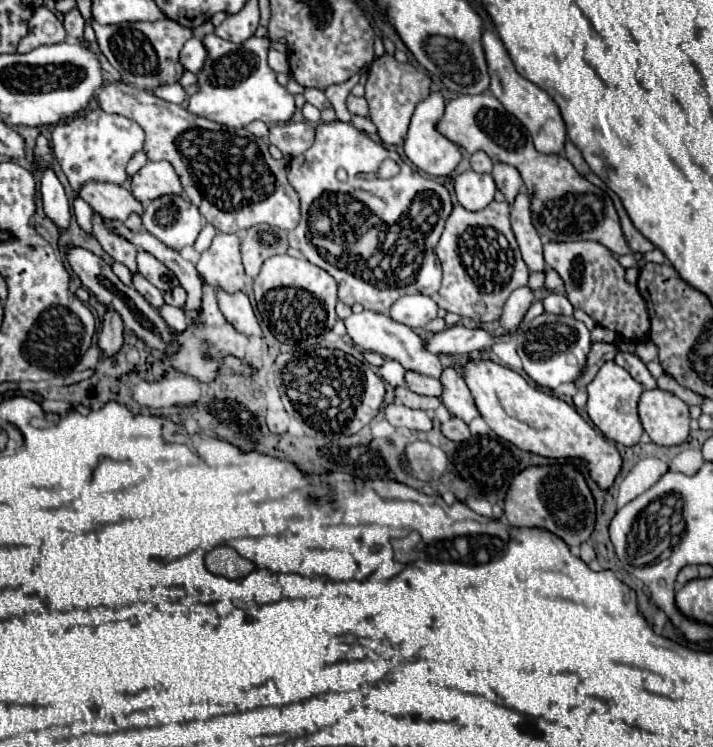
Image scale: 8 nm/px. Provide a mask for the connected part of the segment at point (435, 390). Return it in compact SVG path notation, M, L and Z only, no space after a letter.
M408 370L406 372L406 384L408 384L408 390L412 390L420 396L434 396L434 398L442 396L440 380L430 378L430 376L422 376L422 374L416 374L416 372Z

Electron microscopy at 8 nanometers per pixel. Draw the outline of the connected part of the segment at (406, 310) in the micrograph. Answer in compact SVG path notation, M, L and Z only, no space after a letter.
M416 294L416 296L402 296L400 300L396 300L390 308L390 318L406 324L408 328L424 328L430 320L436 318L438 306L432 298Z

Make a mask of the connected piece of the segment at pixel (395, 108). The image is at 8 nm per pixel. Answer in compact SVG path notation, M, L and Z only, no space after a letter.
M384 54L370 66L370 76L366 82L366 102L370 108L370 120L374 122L380 140L386 146L400 146L406 140L408 124L416 104L430 92L430 76L414 68L412 64L402 64L394 56Z

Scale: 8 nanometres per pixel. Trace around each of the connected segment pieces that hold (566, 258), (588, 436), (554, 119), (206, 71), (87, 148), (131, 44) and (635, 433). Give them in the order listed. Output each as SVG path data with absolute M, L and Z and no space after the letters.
M548 242L544 246L544 260L546 266L556 270L558 276L564 280L566 298L576 310L584 310L598 326L604 326L616 332L620 338L628 338L632 342L642 342L650 336L650 318L646 310L646 302L640 296L638 288L626 280L626 270L618 264L618 260L598 242Z
M468 362L464 376L476 400L476 408L502 440L544 458L582 458L588 462L590 478L600 486L600 490L612 488L618 472L622 470L622 456L618 456L618 448L598 434L576 412L576 408L536 386L530 386L520 374L494 362Z
M486 30L486 34L482 36L482 44L484 44L484 52L486 52L490 76L492 76L492 82L490 82L492 94L502 102L506 112L514 114L526 126L526 130L534 138L534 146L538 152L562 154L564 144L566 144L566 124L562 120L558 104L554 104L554 98L516 72L510 56L508 56L502 40L496 36L496 32Z
M206 34L202 42L206 44L208 58L198 72L198 92L188 100L188 110L192 114L230 128L244 128L254 120L262 120L266 124L286 124L292 120L296 112L294 96L286 86L278 84L276 72L268 66L268 38L252 36L242 44L234 44L220 36Z
M88 110L72 118L70 122L58 124L52 132L52 150L54 156L70 180L70 186L78 190L90 180L104 180L112 184L122 184L126 176L126 164L130 158L142 150L144 132L140 124L130 118L108 114L102 110Z
M162 18L156 22L124 22L116 26L102 26L92 20L96 42L108 62L124 76L126 82L138 88L156 88L160 84L176 84L184 68L178 62L178 52L192 38L192 30L174 20Z
M606 362L598 374L594 376L594 380L588 384L588 404L586 404L586 412L590 416L590 420L594 422L594 426L610 440L630 446L630 444L638 444L640 436L642 436L642 424L638 418L638 398L644 392L644 386L640 382L636 382L624 368L620 368L614 362Z

